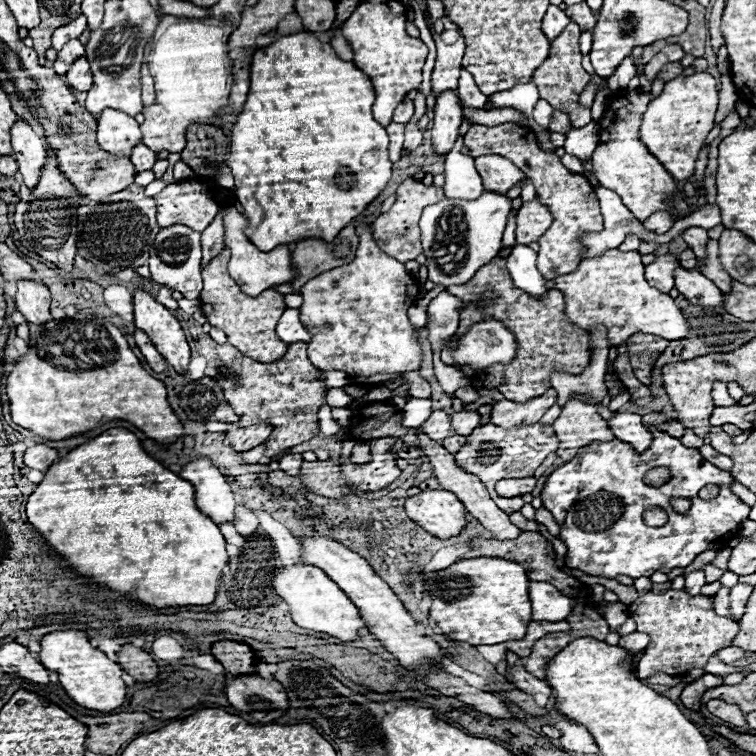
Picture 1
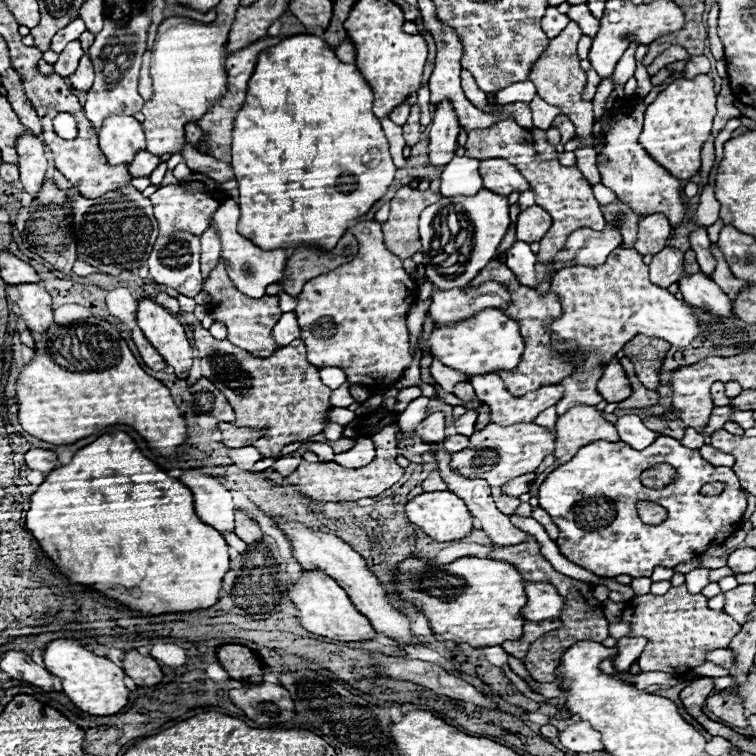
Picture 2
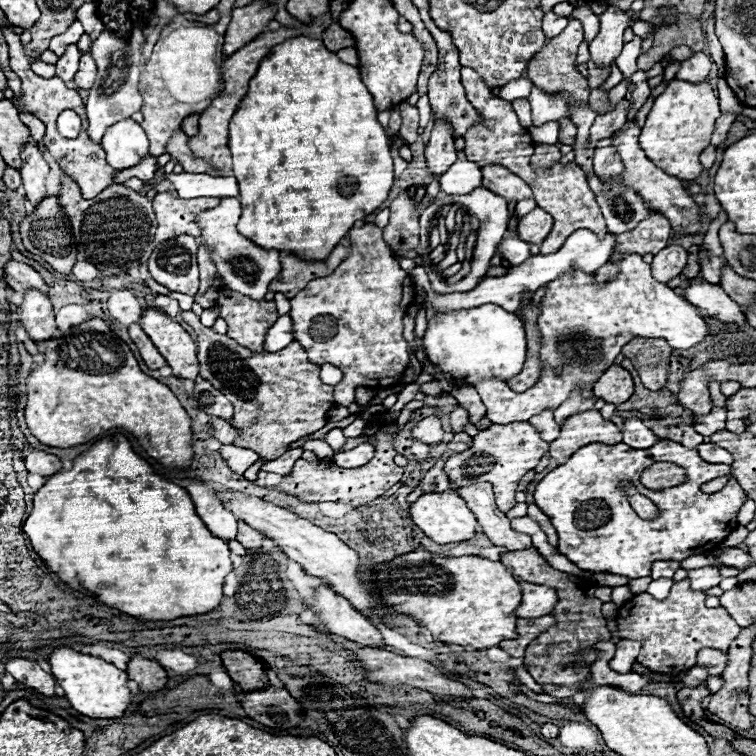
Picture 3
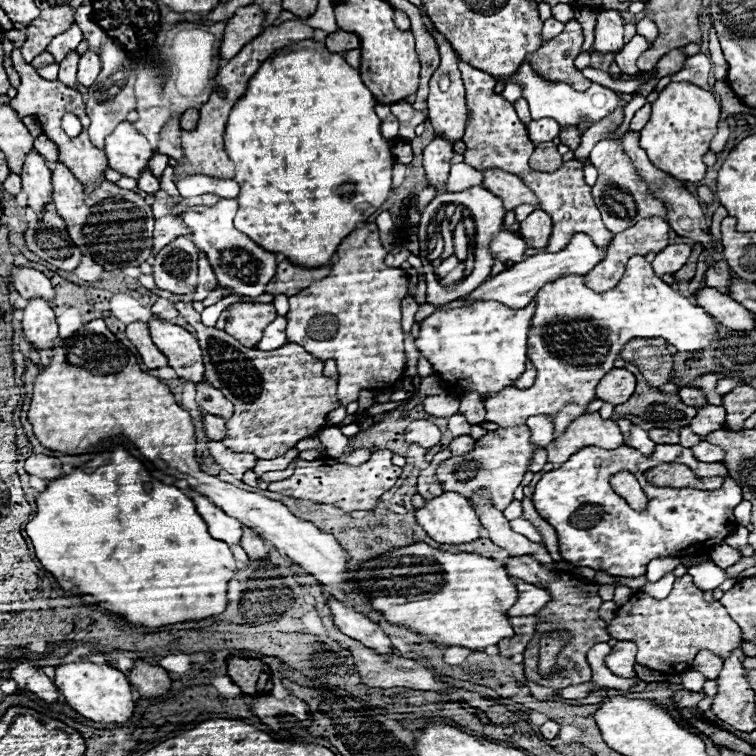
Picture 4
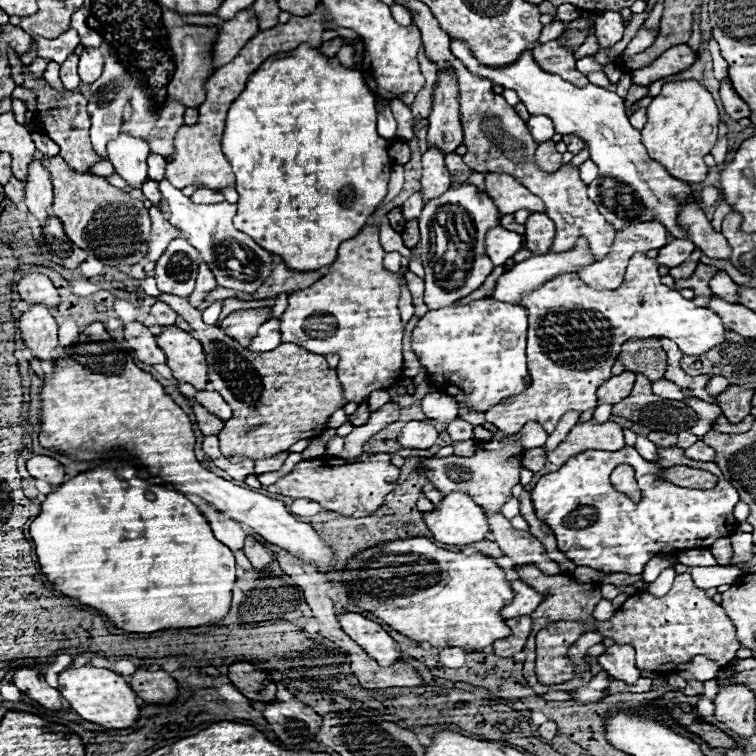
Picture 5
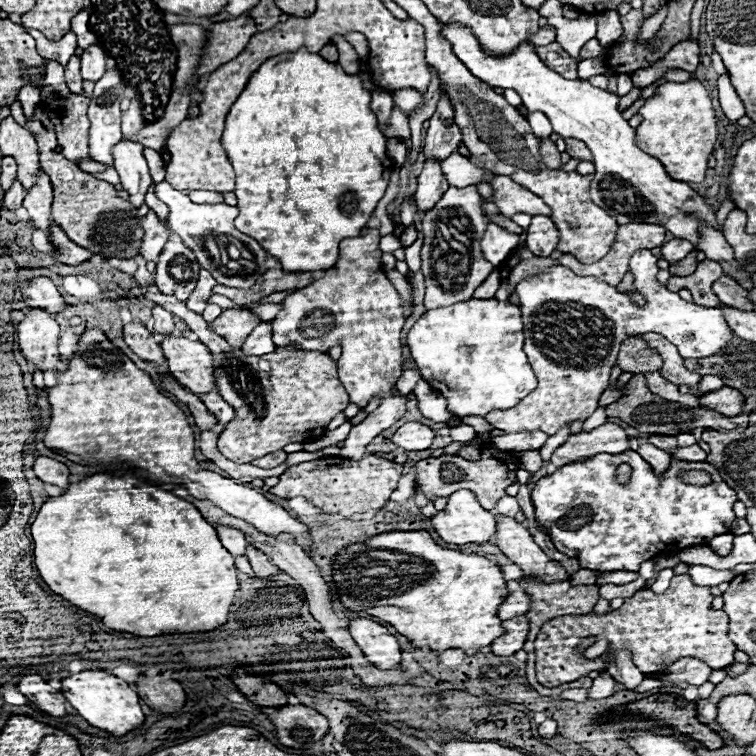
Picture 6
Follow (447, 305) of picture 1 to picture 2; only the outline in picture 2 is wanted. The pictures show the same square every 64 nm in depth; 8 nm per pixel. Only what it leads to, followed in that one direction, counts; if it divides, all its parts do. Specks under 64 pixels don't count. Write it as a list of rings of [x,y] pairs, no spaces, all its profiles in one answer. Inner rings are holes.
[[[486,282],[466,290],[432,290],[430,314],[438,324],[454,324],[484,308],[502,308],[510,304],[510,288],[502,282]]]

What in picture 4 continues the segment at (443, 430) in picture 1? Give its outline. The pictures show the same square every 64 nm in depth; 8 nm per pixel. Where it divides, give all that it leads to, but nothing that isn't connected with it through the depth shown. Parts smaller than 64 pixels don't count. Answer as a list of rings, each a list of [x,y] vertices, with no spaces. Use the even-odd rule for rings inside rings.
[[[414,420],[414,422],[408,424],[404,440],[408,444],[418,444],[422,448],[432,448],[432,446],[436,446],[440,442],[440,436],[442,436],[442,432],[432,422],[428,422],[428,420]]]

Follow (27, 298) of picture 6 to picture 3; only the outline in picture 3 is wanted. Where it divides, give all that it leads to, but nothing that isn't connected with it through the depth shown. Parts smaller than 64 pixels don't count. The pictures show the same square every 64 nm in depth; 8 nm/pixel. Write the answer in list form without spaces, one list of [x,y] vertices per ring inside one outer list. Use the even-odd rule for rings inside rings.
[[[14,260],[6,264],[6,282],[16,292],[24,292],[26,288],[40,288],[42,292],[48,292],[48,284],[32,266]]]

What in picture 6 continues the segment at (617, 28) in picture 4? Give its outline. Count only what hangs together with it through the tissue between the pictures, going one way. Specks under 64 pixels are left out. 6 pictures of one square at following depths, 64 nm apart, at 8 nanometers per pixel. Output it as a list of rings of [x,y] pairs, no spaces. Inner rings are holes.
[[[600,12],[596,16],[598,22],[598,32],[596,38],[602,46],[612,46],[620,36],[622,36],[622,24],[620,24],[620,14],[614,12]]]

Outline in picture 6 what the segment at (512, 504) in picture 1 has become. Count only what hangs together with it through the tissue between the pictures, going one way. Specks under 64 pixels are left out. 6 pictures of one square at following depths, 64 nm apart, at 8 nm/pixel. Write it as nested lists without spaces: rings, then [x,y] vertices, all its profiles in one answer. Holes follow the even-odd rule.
[[[488,444],[482,448],[482,460],[470,462],[460,458],[458,454],[442,454],[442,456],[432,456],[426,460],[416,462],[414,470],[414,482],[418,486],[418,492],[424,494],[430,502],[434,502],[438,496],[450,496],[456,490],[472,490],[478,498],[478,502],[486,510],[494,510],[496,502],[506,494],[506,488],[516,482],[516,456],[504,450],[498,450],[494,444]]]

